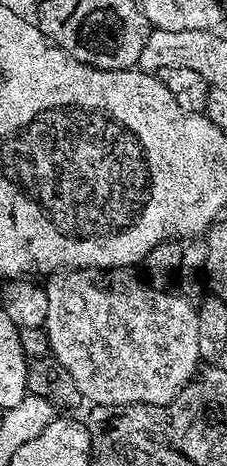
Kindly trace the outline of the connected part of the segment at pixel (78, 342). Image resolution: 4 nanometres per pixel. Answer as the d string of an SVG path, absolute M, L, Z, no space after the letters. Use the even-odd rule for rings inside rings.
M129 269L124 270L59 270L57 274L49 275L45 279L46 295L48 296L48 320L44 327L50 341L50 353L53 358L60 360L64 368L68 368L76 388L80 388L83 399L94 406L127 406L128 404L156 404L167 406L175 396L189 384L191 378L200 369L198 353L200 348L196 345L196 320L198 311L195 303L183 298L181 293L171 292L169 289L158 290L150 285L145 277L138 278Z

